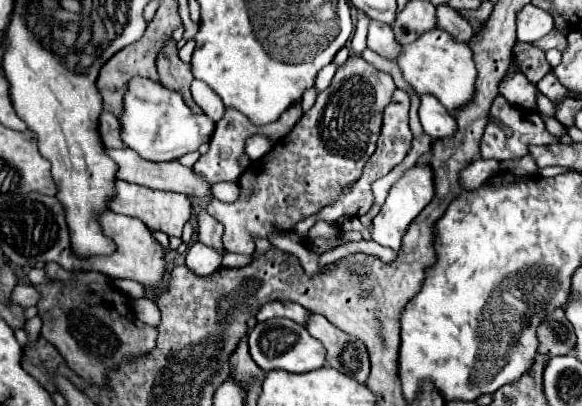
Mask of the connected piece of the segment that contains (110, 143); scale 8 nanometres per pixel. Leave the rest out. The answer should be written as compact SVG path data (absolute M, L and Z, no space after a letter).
M102 112L100 134L102 134L102 142L106 148L126 148L126 144L120 138L120 132L122 132L120 120L108 112Z

